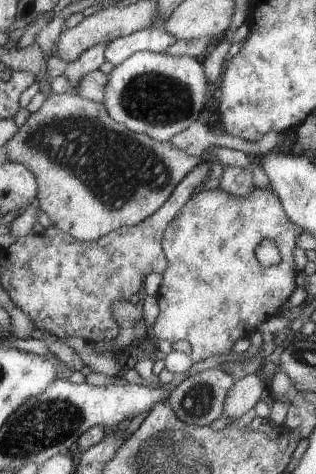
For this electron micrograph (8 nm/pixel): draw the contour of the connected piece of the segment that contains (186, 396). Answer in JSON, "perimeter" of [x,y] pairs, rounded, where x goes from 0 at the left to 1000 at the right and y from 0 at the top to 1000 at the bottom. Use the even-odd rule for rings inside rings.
{"perimeter":[[[671,776],[585,800],[528,842],[595,897],[658,899],[709,876],[709,852],[744,795]]]}

